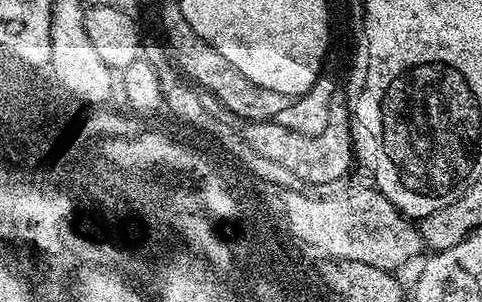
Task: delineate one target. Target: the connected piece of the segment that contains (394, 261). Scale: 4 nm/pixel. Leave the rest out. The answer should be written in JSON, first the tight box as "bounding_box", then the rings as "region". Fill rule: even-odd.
{"bounding_box":[285,185,424,270],"region":[[[349,185],[349,193],[339,203],[313,203],[306,193],[290,192],[285,198],[292,212],[293,228],[317,246],[337,255],[355,257],[375,267],[398,270],[424,250],[418,226],[397,211],[376,186]],[[327,229],[327,231],[325,231]]]}

